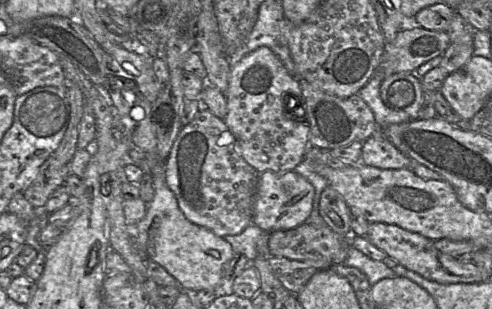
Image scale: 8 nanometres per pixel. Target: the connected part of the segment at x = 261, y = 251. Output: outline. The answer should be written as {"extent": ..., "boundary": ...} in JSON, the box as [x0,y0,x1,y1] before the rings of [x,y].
{"extent":[223,223,270,262],"boundary":[[[251,223],[240,234],[227,235],[223,238],[231,244],[234,253],[242,254],[250,262],[253,262],[259,255],[270,255],[268,250],[269,233]]]}

